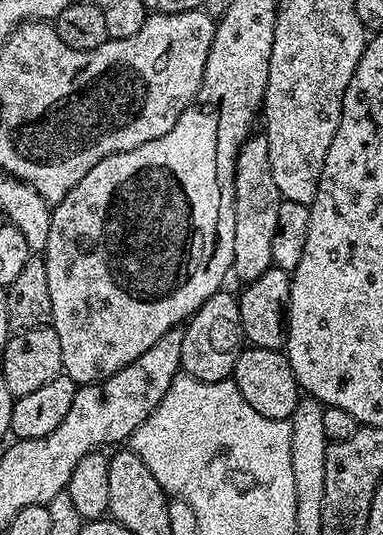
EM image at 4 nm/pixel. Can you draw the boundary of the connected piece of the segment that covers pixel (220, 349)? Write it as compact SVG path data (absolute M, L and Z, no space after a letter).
M221 290L206 298L206 302L202 302L200 309L183 325L182 331L184 337L180 366L183 375L211 384L231 377L234 366L246 347L240 301L235 295L231 296L228 290Z

